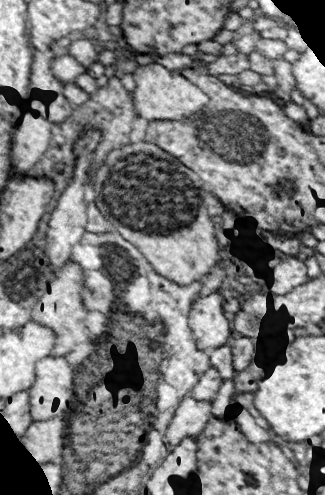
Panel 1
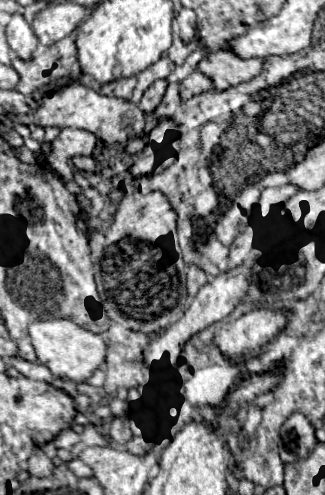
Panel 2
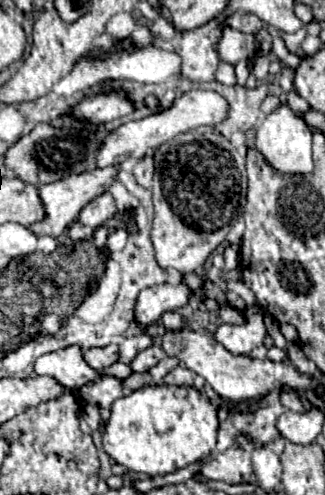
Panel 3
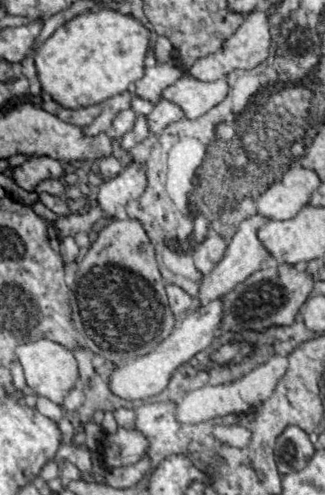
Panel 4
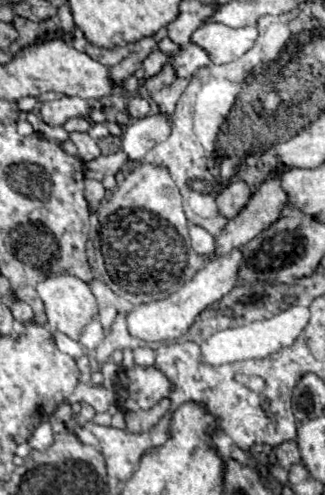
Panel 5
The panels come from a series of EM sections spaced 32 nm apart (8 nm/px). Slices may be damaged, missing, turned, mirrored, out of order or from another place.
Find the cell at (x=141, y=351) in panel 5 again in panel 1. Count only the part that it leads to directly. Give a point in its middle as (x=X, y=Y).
(x=76, y=96)

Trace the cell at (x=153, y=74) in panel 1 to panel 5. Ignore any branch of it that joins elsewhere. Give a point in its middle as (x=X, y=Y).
(x=70, y=305)

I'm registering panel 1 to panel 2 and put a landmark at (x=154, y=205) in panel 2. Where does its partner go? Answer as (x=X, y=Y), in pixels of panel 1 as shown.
(x=183, y=268)

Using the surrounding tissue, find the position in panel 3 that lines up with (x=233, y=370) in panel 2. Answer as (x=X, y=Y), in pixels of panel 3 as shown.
(x=125, y=73)

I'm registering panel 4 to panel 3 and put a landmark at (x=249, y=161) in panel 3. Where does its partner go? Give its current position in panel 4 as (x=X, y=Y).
(x=79, y=342)

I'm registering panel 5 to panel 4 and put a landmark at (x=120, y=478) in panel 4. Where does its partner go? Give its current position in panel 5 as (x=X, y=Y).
(x=136, y=419)

